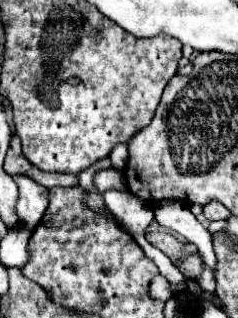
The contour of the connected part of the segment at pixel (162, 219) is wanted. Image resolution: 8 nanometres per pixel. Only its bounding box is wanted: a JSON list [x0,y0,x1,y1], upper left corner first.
[155,201,215,269]

